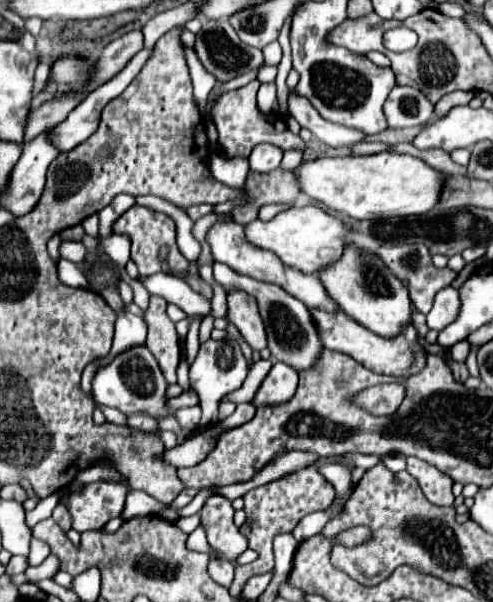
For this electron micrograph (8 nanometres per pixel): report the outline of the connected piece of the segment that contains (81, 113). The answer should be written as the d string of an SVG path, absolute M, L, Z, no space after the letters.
M143 49L143 51L139 51L139 53L127 63L127 67L125 67L119 75L115 75L111 81L107 81L107 83L103 83L101 87L97 87L95 91L91 91L91 93L75 107L75 111L71 111L71 115L67 115L67 119L65 119L63 123L59 123L57 127L53 127L53 129L49 131L51 143L53 143L61 153L67 153L67 151L71 151L73 147L77 147L79 143L83 143L85 139L89 139L91 133L95 133L95 129L97 129L97 125L99 125L99 117L101 117L103 107L105 107L111 99L119 97L119 95L123 93L123 89L127 89L127 85L137 77L137 73L143 69L143 65L149 61L151 55L153 55L153 49Z

